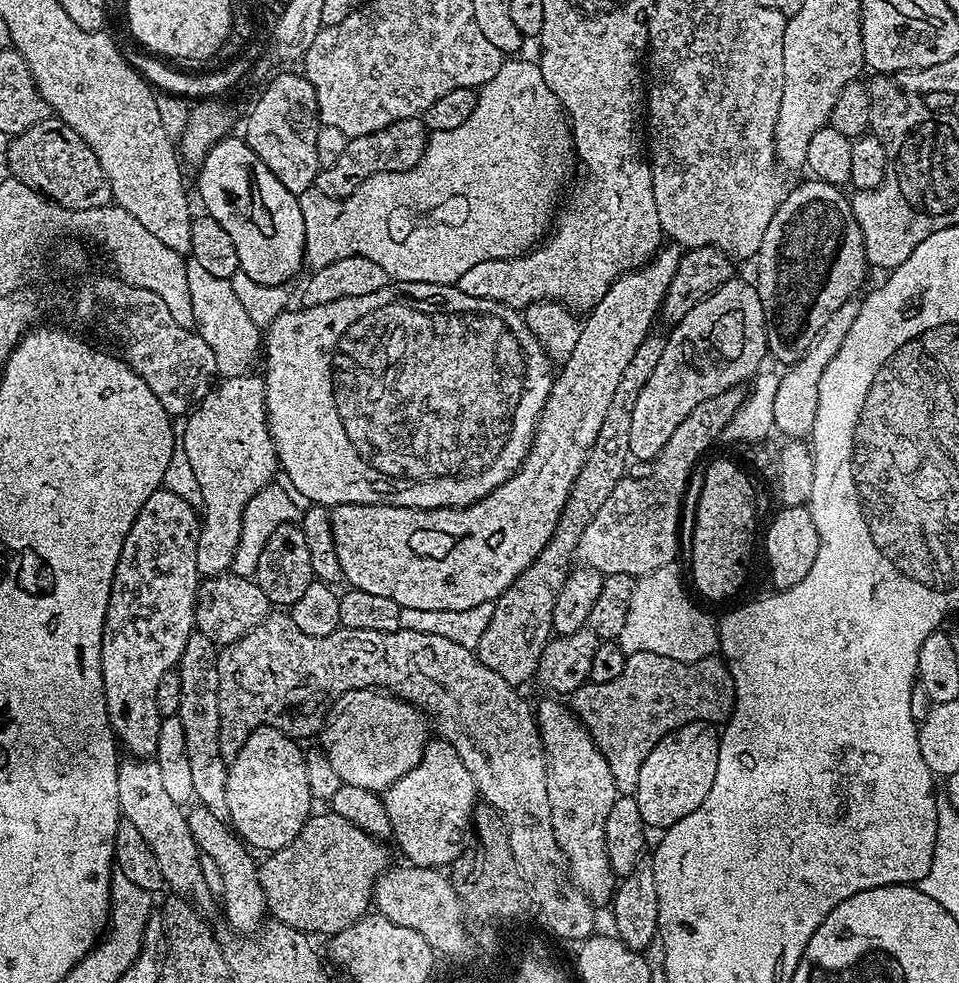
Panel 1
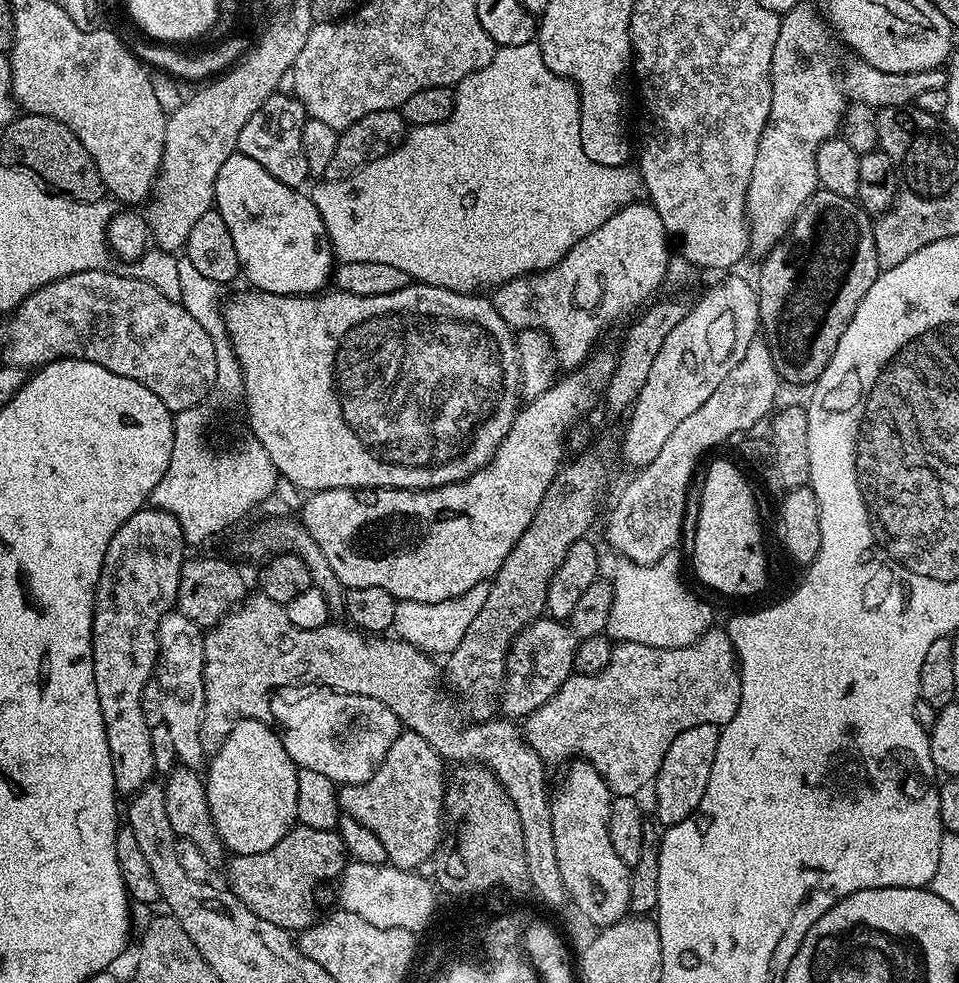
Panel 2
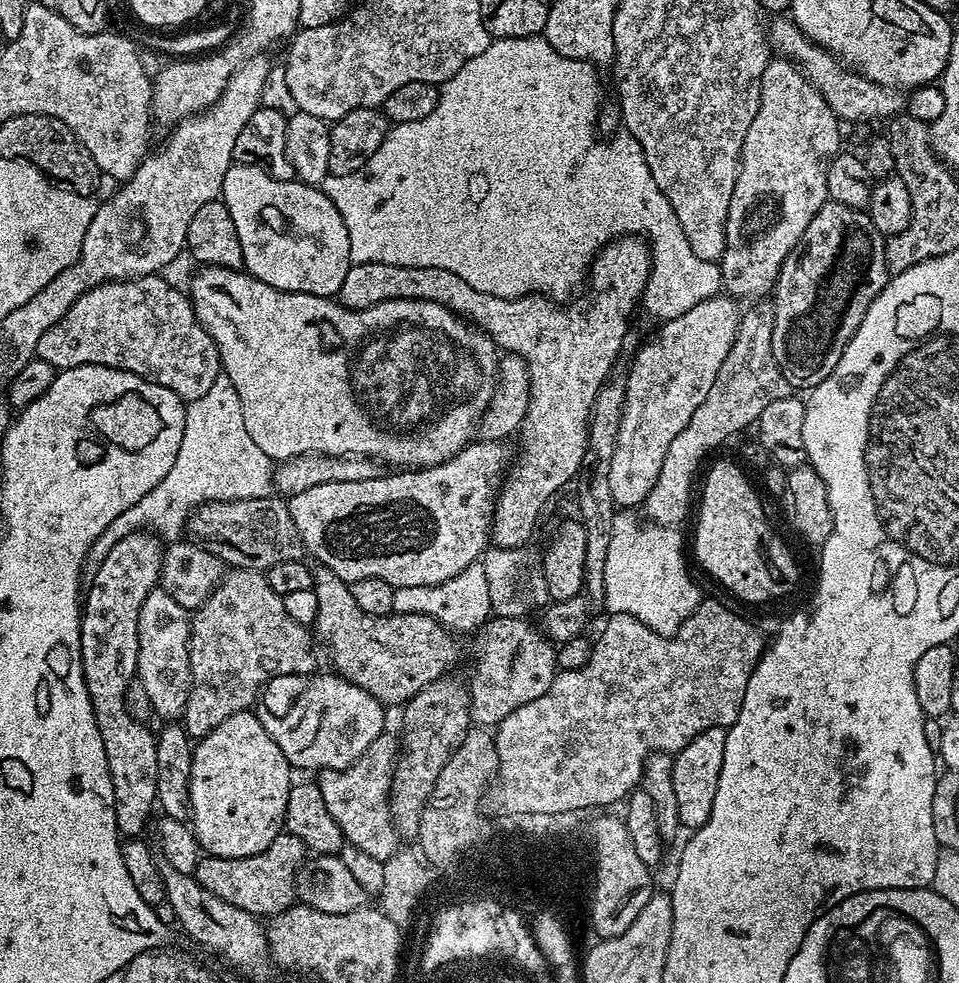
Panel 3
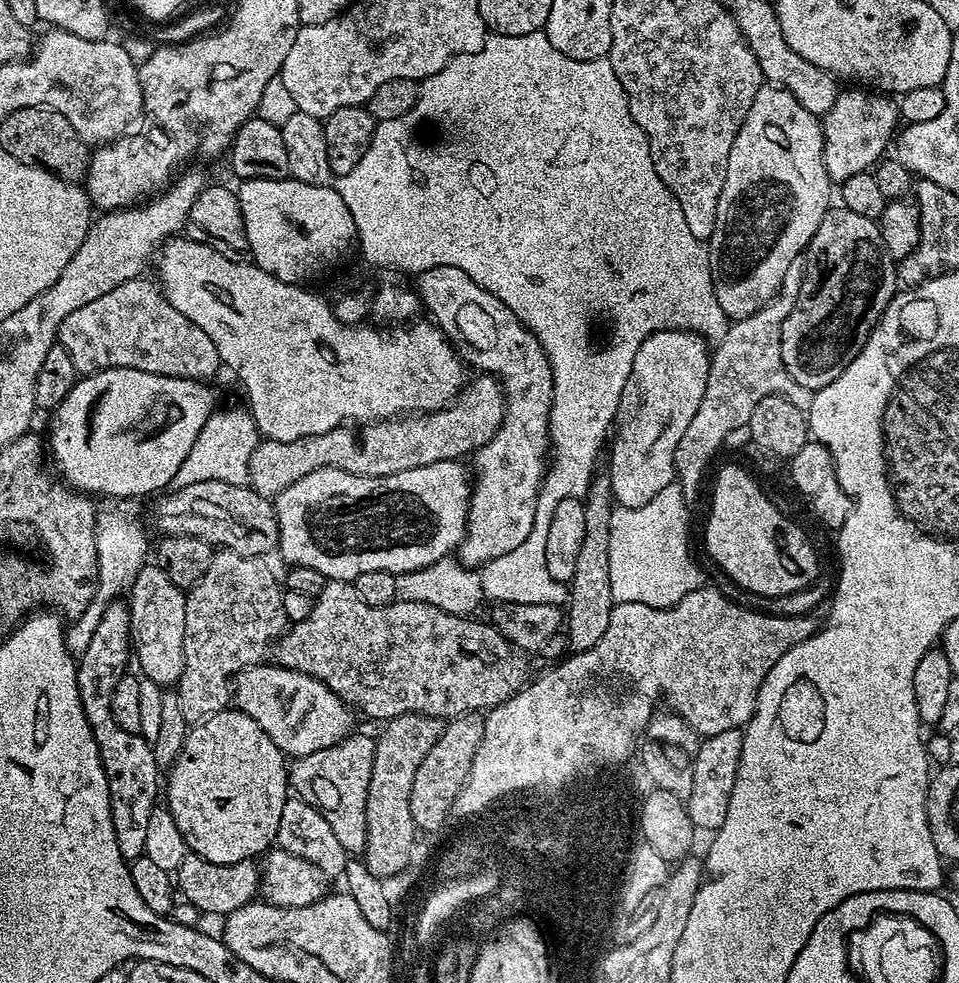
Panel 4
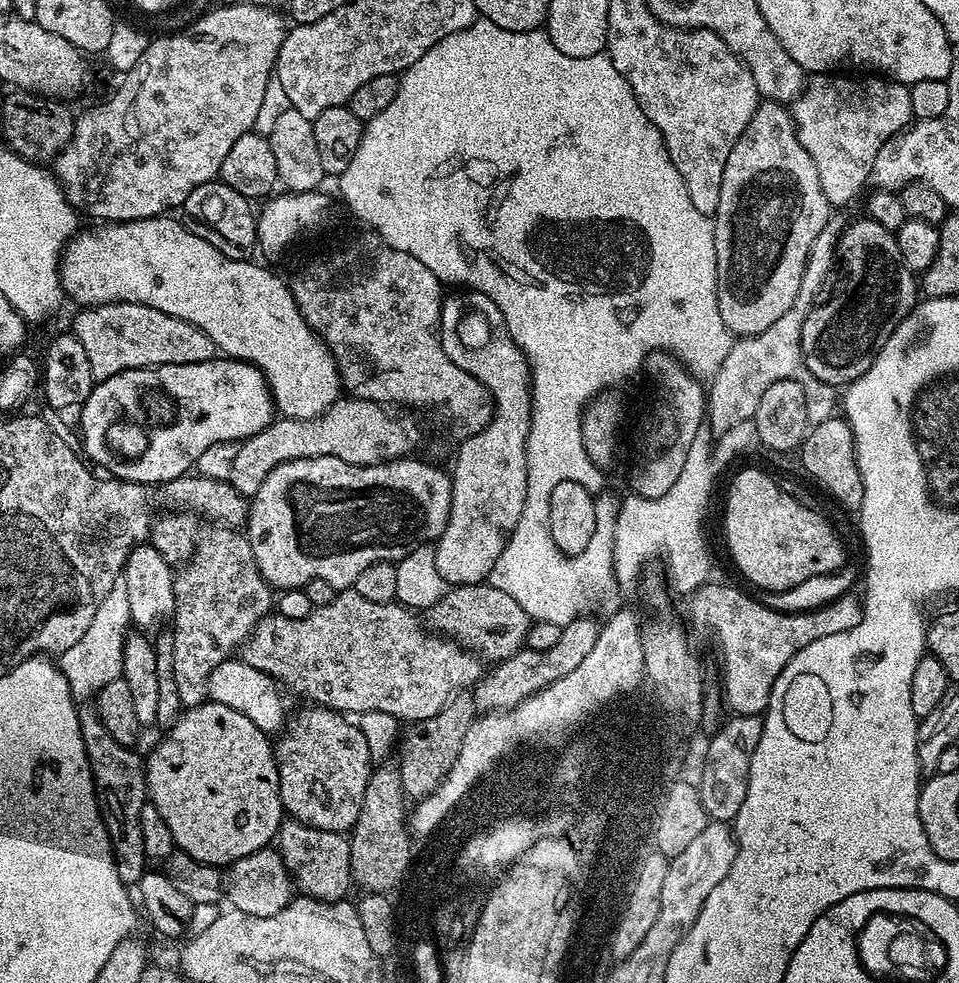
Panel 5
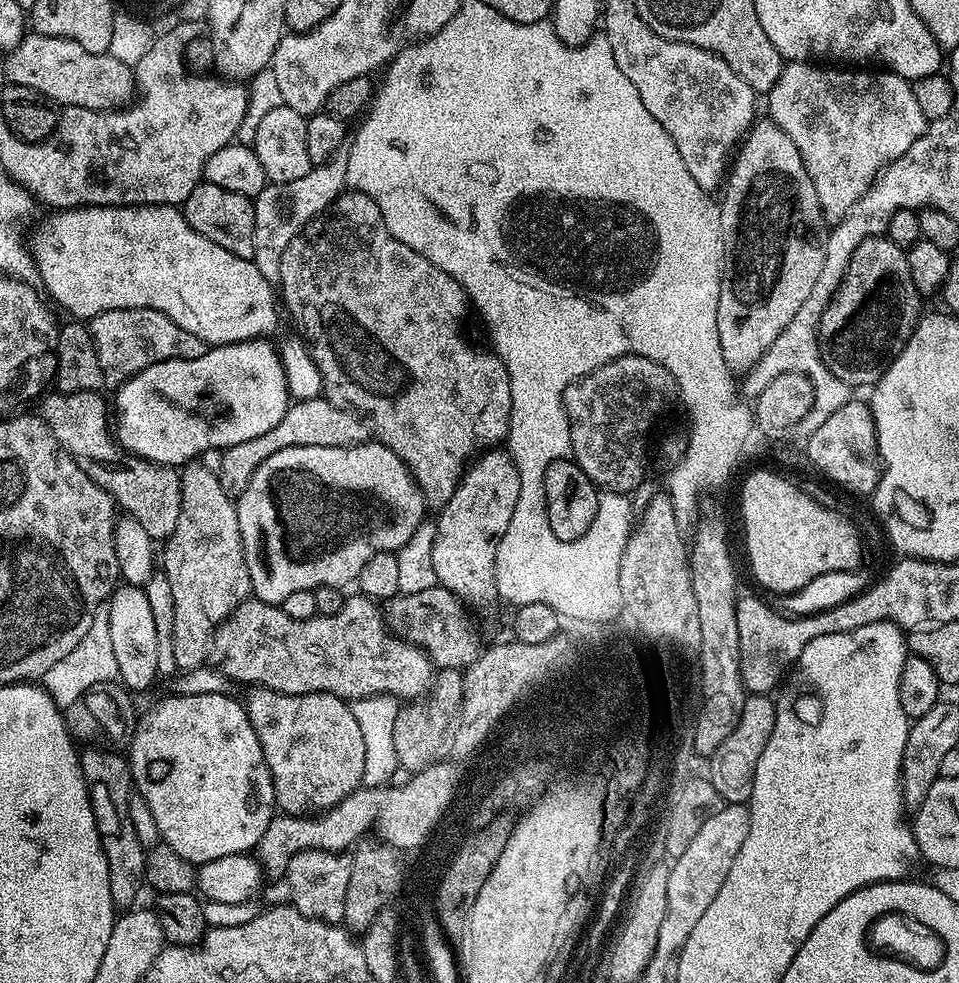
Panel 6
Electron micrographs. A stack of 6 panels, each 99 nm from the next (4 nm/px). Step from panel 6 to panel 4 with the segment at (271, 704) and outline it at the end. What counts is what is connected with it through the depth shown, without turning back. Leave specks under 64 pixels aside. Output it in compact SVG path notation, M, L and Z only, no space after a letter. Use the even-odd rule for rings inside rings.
M349 734L345 740L338 742L334 746L330 746L326 750L318 750L314 754L309 756L301 756L293 759L290 764L290 788L295 795L300 799L310 802L310 806L314 806L322 814L322 818L326 818L326 822L330 822L330 826L334 830L334 835L338 837L338 842L342 842L342 846L350 854L363 853L366 846L366 794L370 790L370 774L372 773L372 767L374 766L374 750L376 749L375 739L370 735L368 736L356 736L357 734Z

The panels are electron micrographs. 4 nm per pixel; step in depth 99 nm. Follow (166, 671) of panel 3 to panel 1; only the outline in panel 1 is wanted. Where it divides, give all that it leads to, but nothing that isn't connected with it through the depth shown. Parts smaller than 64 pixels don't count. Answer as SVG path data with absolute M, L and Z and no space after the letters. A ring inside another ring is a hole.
M193 630L175 669L176 676L180 679L180 705L176 715L180 717L182 731L186 736L186 759L190 764L190 775L194 781L192 795L198 801L199 807L210 810L214 818L227 821L226 778L229 761L222 758L220 749L217 655L217 645L212 644L210 638L206 638L206 634Z

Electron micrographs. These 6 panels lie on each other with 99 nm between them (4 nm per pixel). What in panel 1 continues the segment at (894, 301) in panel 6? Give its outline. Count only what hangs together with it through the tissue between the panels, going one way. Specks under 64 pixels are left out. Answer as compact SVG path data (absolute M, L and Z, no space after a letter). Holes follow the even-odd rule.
M805 178L789 192L787 189L786 195L776 206L774 218L770 218L770 226L766 226L766 234L762 234L762 246L758 246L754 257L754 283L764 311L768 350L771 359L781 360L784 366L796 364L804 357L826 322L830 322L830 316L857 295L855 292L864 284L864 275L870 272L862 230L858 230L852 201L840 192L843 191L835 184L811 178Z

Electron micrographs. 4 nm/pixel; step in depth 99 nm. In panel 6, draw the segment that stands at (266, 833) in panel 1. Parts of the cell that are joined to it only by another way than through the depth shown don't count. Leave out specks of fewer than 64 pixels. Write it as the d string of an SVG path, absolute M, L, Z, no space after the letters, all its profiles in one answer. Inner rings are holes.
M219 692L218 694L190 694L189 696L178 696L168 694L165 700L160 700L148 713L139 717L136 725L136 733L131 744L126 749L128 765L132 771L132 783L135 791L146 798L146 806L150 806L150 811L154 814L154 822L158 822L158 830L163 843L168 844L182 858L186 858L193 864L199 866L210 862L214 858L226 858L226 854L251 853L256 844L266 834L266 826L274 818L276 807L276 791L272 785L272 775L266 766L266 758L262 754L262 746L258 742L258 734L254 734L254 726L248 717L247 707L240 704L228 692Z

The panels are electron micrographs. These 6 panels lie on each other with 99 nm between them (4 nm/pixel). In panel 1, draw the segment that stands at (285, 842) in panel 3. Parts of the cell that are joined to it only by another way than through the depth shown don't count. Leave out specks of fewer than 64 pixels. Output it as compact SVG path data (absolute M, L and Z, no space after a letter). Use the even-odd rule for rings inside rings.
M331 810L325 811L325 816L316 815L309 815L294 842L282 846L282 850L267 853L264 860L259 861L258 871L262 894L268 903L267 915L275 923L285 924L305 934L317 932L323 938L331 938L346 930L346 926L354 926L354 922L369 915L376 880L389 867L390 861L381 841L358 830L346 822L346 818L338 818L338 814Z

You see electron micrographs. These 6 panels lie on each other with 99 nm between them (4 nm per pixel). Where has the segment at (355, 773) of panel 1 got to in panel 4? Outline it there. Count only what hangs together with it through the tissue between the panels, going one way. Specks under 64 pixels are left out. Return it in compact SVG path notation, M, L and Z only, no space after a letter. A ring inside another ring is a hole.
M261 662L242 669L234 681L234 704L245 712L288 758L309 756L342 742L353 731L353 709L318 678L298 670L281 668L275 662Z

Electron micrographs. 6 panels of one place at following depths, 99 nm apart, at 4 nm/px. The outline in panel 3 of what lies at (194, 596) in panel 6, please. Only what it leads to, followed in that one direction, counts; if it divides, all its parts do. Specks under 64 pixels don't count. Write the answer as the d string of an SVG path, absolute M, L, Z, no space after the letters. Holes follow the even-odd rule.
M249 568L225 571L219 588L202 607L191 613L190 619L192 633L188 649L192 693L182 723L193 738L210 734L215 728L222 726L222 722L226 722L230 714L249 711L257 703L267 680L273 680L275 676L308 676L317 671L316 656L312 653L313 633L305 625L294 622L290 614L286 614L284 597L270 590L270 582L264 572L255 572Z

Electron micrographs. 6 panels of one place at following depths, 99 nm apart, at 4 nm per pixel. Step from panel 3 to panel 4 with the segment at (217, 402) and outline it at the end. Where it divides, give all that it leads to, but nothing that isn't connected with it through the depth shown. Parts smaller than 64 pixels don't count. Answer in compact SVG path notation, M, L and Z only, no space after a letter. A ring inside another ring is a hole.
M247 407L232 408L229 412L213 411L206 426L198 434L194 446L190 446L190 454L186 454L186 462L178 466L178 474L174 474L172 484L181 488L190 482L230 482L231 484L247 484L250 454L254 454L262 437ZM128 502L124 512L99 513L96 521L96 563L98 575L94 581L94 598L86 606L81 616L75 617L67 625L64 641L68 651L73 657L79 658L90 646L90 637L94 634L99 620L102 618L105 608L117 598L123 597L131 589L134 578L146 567L147 558L150 556L150 544L148 548L148 536L140 529L140 520L136 517L135 503Z

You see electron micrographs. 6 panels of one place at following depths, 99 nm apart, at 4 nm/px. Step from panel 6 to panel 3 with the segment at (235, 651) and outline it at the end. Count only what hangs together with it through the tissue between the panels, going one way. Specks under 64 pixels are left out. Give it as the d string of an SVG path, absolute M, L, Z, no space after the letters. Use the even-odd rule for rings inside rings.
M320 566L314 572L318 594L318 618L314 636L332 651L332 664L337 673L385 706L403 706L439 676L449 675L459 658L457 637L434 618L424 614L395 613L375 616L361 610L354 602L351 587L338 574ZM496 616L479 633L480 649L476 652L472 680L467 681L470 711L477 725L501 724L518 706L526 706L526 702L534 702L534 698L550 690L558 671L557 645L530 621L519 616Z

